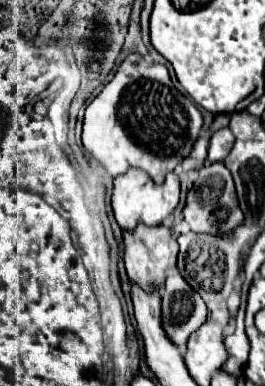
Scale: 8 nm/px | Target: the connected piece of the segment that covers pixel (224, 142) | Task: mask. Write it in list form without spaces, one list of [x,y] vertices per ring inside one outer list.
[[[221,128],[211,136],[211,144],[209,144],[209,162],[221,162],[227,158],[227,154],[233,148],[233,134],[229,128]]]

